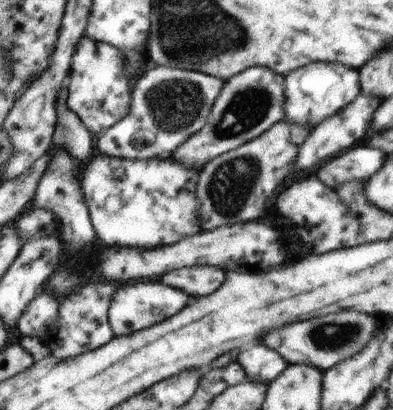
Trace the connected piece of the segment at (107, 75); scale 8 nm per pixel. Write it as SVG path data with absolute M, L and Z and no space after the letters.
M83 36L77 43L72 60L68 76L71 82L68 107L79 114L79 118L91 132L107 132L129 114L133 84L139 75L135 75L135 79L125 76L126 55L115 46L107 42L97 42L89 36Z

